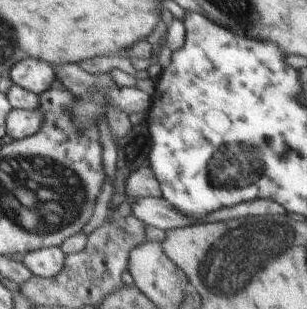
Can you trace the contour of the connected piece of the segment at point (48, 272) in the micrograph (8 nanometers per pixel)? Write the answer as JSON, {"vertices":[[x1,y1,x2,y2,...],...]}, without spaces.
{"vertices":[[45,247,25,253,22,263,35,277,54,277,62,271,65,257,60,247]]}

